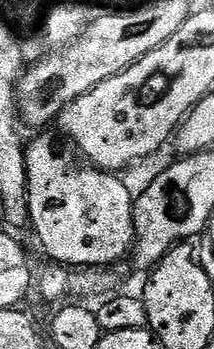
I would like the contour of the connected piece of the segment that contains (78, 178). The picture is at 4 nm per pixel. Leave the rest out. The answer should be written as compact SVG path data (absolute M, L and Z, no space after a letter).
M43 131L38 134L39 137L35 142L28 144L26 146L27 152L27 187L29 189L29 215L31 220L29 222L30 228L33 230L35 228L35 237L39 240L39 245L52 257L52 262L58 263L63 267L111 267L114 261L119 261L123 256L130 254L132 252L133 246L135 244L135 207L133 204L133 193L127 190L127 185L123 181L118 181L116 174L111 171L104 171L101 169L96 169L94 165L90 163L82 163L83 165L78 165L75 162L76 154L72 152L70 148L65 144L64 138L62 136L54 137L53 134L47 133L51 131Z

